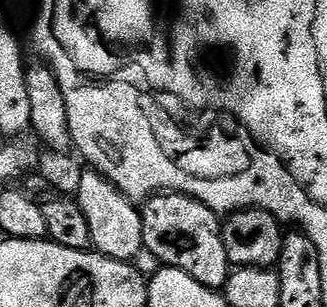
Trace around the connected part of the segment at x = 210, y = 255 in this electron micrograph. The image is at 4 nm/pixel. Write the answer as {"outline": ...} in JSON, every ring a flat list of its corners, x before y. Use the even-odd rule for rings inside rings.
{"outline":[[161,192,143,203,140,219,142,220,144,250,152,253,160,261,161,267,178,268,182,272,186,272,186,276,194,276,194,280,198,280,198,284,214,291,219,291,224,287,230,273,230,263,226,256,222,218,217,211,206,208,204,202,191,198,189,194]]}

